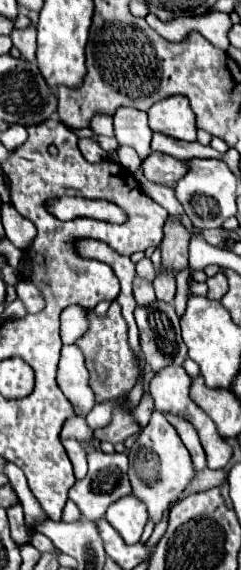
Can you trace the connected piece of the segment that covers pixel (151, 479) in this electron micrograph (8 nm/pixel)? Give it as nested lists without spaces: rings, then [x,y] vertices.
[[[153,411],[149,425],[143,427],[129,451],[129,479],[133,485],[133,495],[147,505],[149,517],[157,523],[163,517],[163,511],[171,509],[177,503],[181,491],[189,485],[193,475],[195,469],[191,465],[187,447],[179,439],[173,425],[167,423],[161,413]]]

